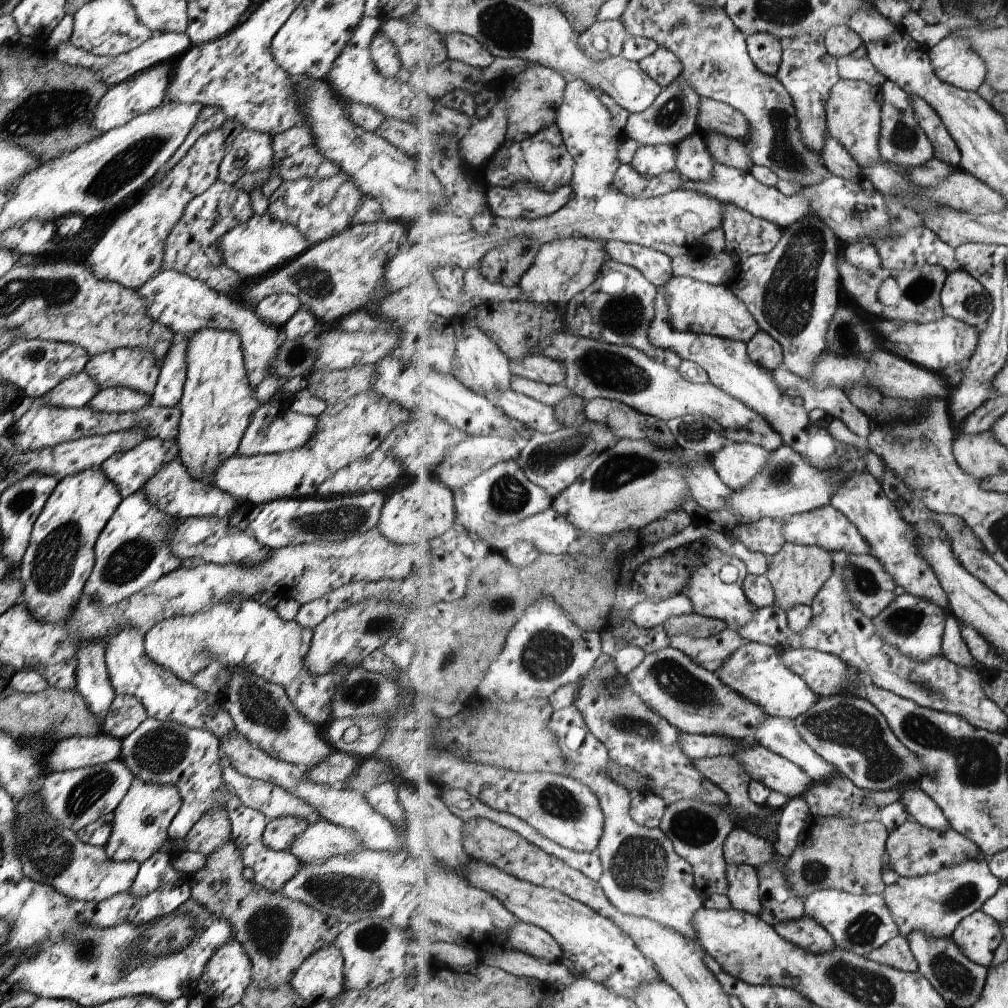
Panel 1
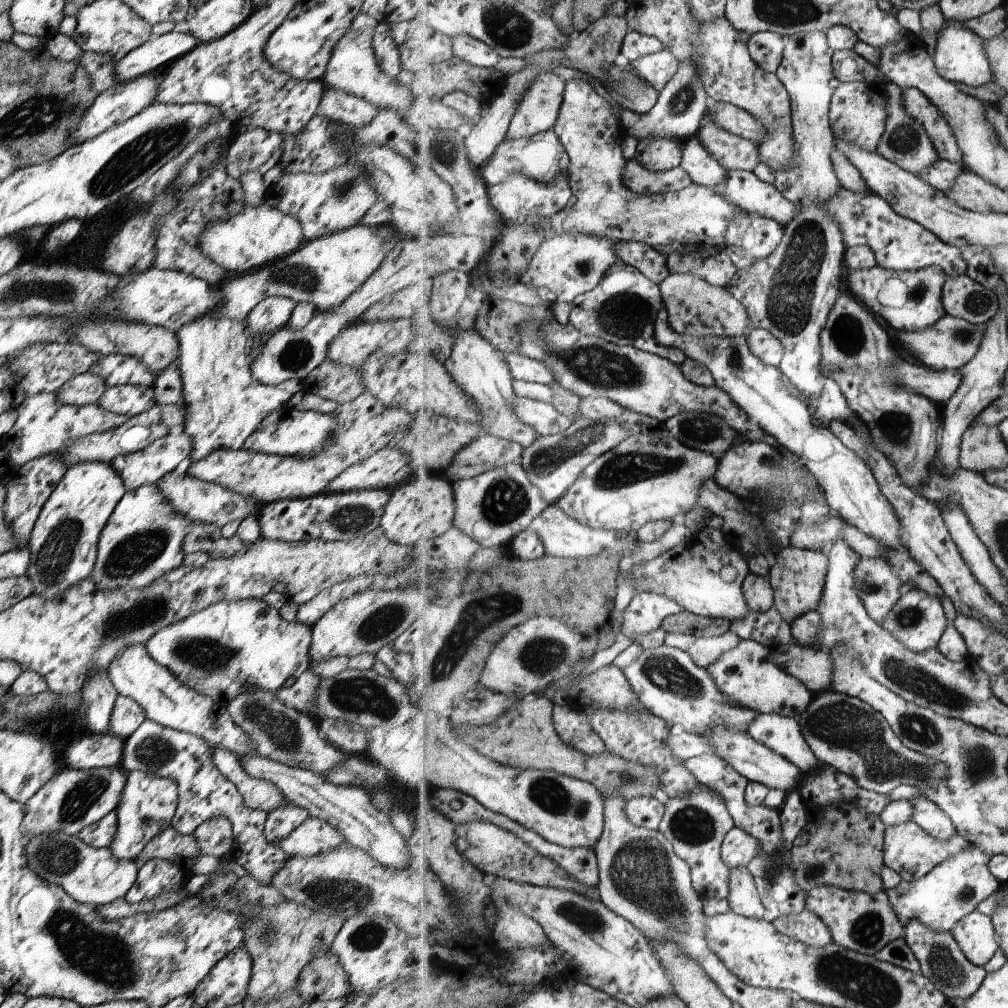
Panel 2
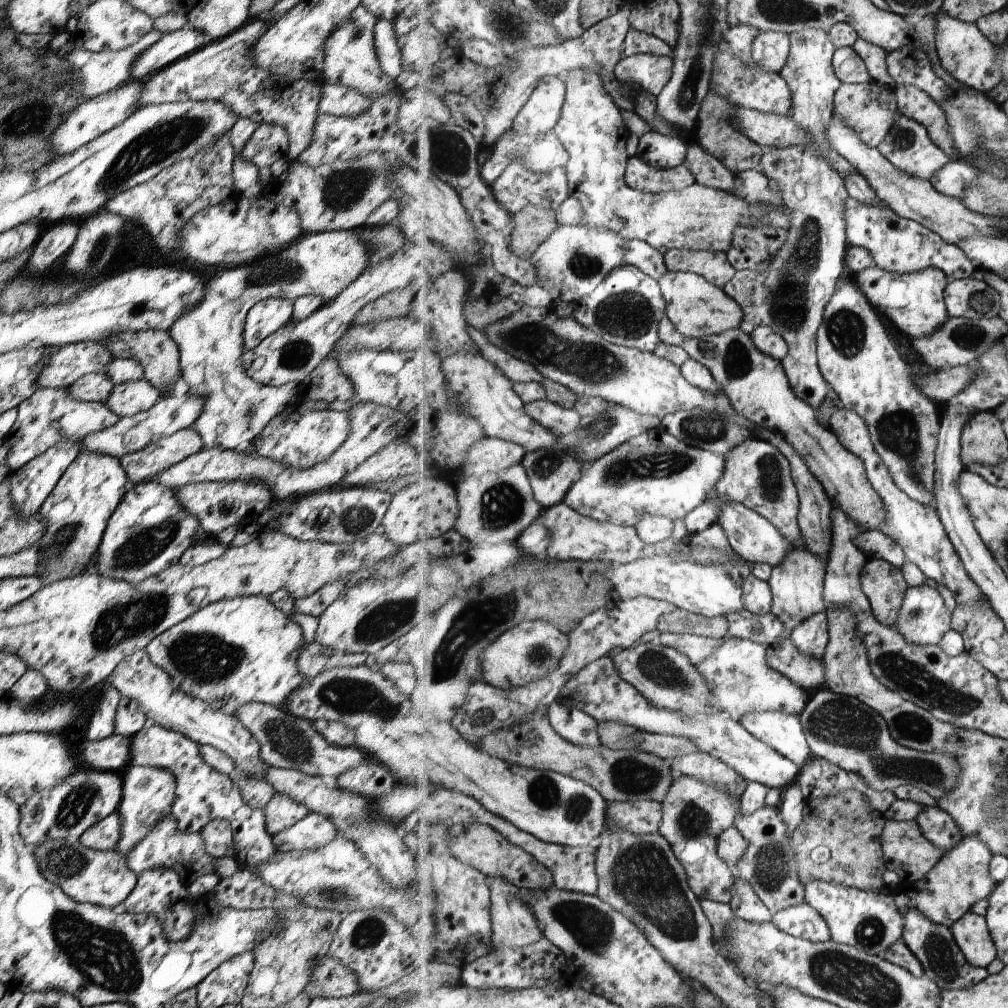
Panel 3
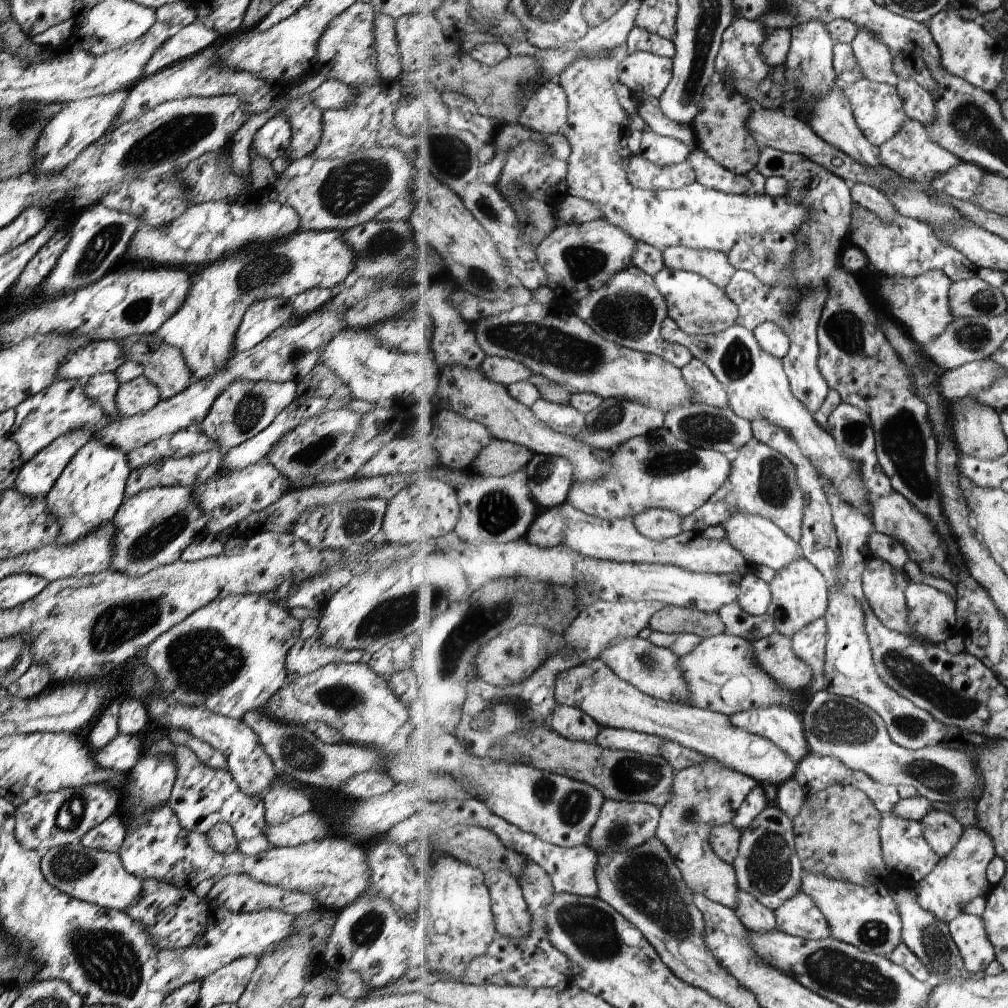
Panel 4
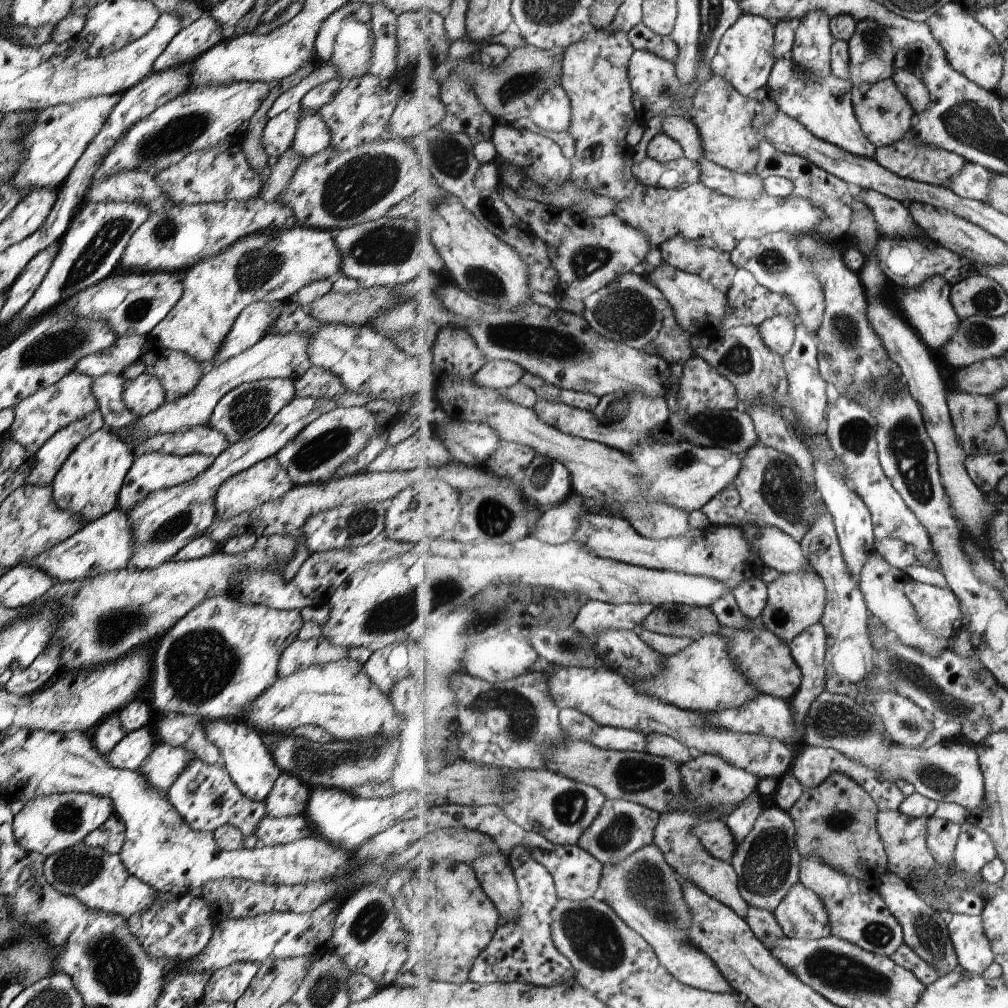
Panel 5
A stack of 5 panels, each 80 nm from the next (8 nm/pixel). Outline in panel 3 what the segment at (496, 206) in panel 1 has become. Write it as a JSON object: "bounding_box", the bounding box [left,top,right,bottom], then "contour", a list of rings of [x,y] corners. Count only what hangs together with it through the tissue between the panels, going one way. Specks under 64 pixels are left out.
{"bounding_box":[491,162,571,216],"contour":[[[517,162],[511,163],[491,187],[500,205],[515,216],[529,206],[540,207],[551,212],[557,210],[559,204],[565,202],[571,195],[569,184],[566,167],[557,167],[549,175],[540,175]]]}

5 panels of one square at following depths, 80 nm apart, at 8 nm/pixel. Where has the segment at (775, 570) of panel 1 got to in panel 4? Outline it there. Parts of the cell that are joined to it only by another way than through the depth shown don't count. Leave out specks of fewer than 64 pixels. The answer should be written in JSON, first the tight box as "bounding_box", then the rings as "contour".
{"bounding_box":[769,556,830,639],"contour":[[[804,556],[794,560],[789,566],[776,571],[775,578],[770,582],[773,594],[769,613],[775,621],[777,632],[790,639],[810,622],[825,616],[830,597],[830,586],[826,576]]]}

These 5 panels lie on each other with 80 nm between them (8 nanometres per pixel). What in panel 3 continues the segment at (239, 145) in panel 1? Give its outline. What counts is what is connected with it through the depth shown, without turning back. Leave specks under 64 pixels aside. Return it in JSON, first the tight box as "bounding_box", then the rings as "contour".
{"bounding_box":[238,123,289,168],"contour":[[[261,123],[249,135],[238,154],[257,168],[263,168],[271,166],[279,158],[285,158],[288,146],[289,139],[280,126]]]}

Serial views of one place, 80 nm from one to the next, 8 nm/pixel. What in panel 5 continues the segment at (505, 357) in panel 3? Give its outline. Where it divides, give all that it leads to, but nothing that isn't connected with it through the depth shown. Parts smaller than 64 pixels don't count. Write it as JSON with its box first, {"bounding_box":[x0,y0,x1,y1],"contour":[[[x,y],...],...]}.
{"bounding_box":[475,360,525,390],"contour":[[[492,360],[486,361],[481,366],[475,380],[480,385],[506,390],[515,383],[519,383],[525,373],[524,368],[516,362]]]}

